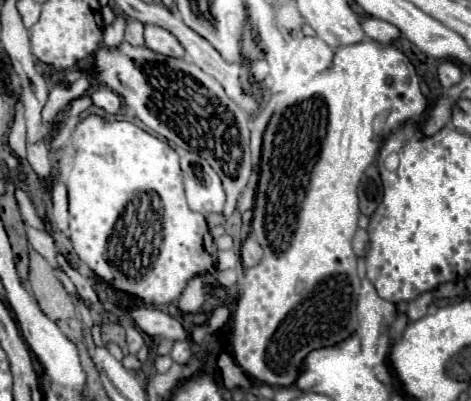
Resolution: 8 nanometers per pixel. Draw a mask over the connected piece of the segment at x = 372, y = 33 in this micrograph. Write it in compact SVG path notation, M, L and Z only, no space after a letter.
M364 17L362 27L364 27L364 31L370 39L376 39L376 41L386 43L386 45L400 37L400 31L394 25L386 23L386 21L380 21L380 19L374 19L374 17Z

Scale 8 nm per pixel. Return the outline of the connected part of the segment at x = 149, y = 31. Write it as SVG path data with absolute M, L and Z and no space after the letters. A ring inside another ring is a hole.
M146 25L144 29L144 41L146 41L146 47L160 53L160 55L168 55L168 57L184 57L184 49L182 45L178 43L178 39L164 31L162 27L156 27L156 25Z

